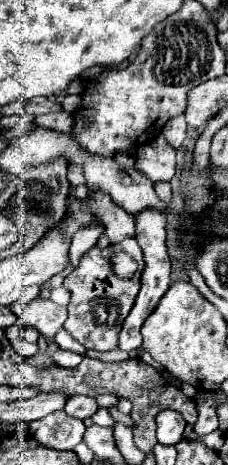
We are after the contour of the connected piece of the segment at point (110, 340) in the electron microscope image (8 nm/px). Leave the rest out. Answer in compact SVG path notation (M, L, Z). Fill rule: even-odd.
M128 238L120 244L112 244L106 250L100 250L96 246L92 250L88 250L82 256L80 266L64 280L64 286L72 292L72 298L68 304L68 320L66 320L64 328L86 348L100 350L100 352L116 350L122 322L126 320L128 312L132 310L134 298L140 290L140 270L142 268L144 268L142 250L134 238ZM118 252L124 252L138 262L138 270L132 278L118 278L114 274L110 258L112 258L112 254L118 254Z

